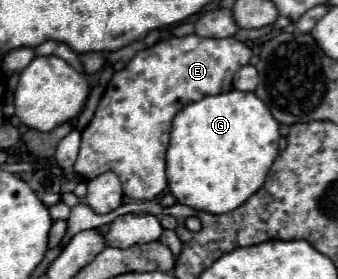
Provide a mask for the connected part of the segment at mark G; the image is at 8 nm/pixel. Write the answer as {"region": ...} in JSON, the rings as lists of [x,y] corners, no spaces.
{"region":[[[229,91],[183,107],[171,129],[167,149],[169,191],[177,203],[213,215],[229,213],[257,193],[279,155],[279,123],[255,95]]]}

